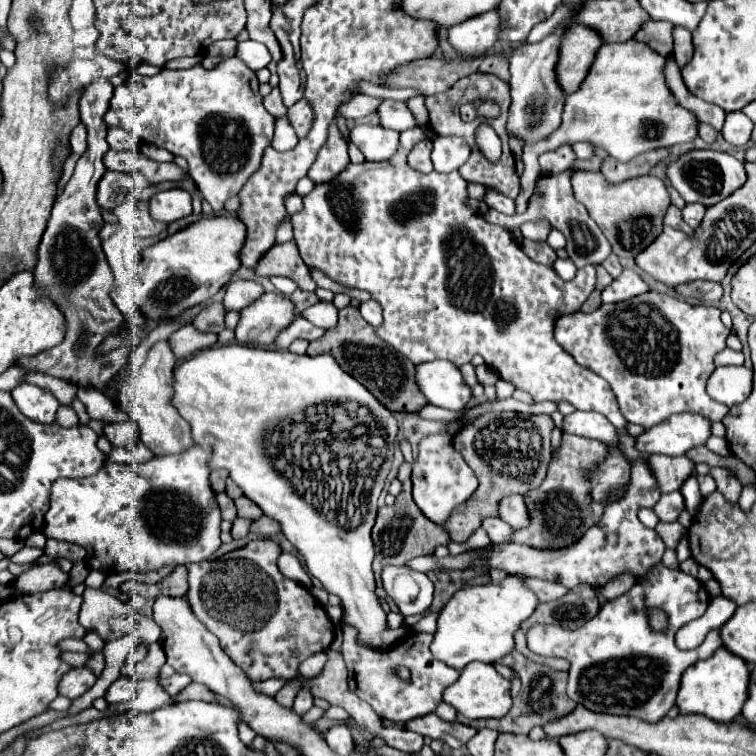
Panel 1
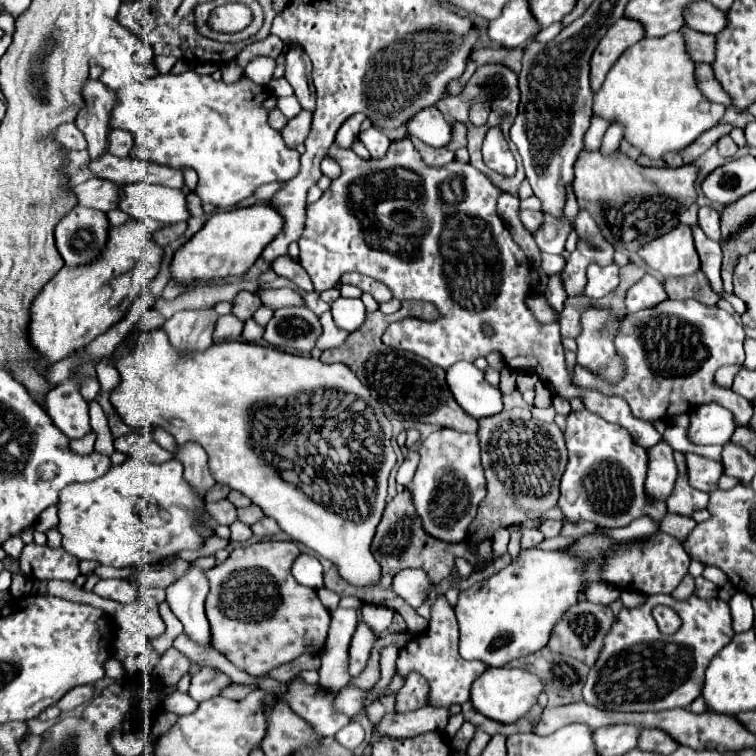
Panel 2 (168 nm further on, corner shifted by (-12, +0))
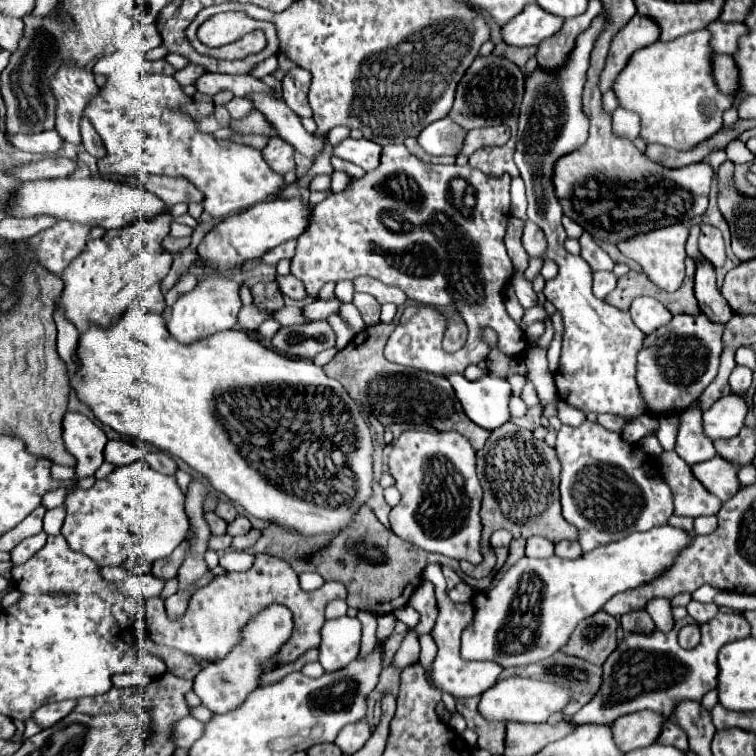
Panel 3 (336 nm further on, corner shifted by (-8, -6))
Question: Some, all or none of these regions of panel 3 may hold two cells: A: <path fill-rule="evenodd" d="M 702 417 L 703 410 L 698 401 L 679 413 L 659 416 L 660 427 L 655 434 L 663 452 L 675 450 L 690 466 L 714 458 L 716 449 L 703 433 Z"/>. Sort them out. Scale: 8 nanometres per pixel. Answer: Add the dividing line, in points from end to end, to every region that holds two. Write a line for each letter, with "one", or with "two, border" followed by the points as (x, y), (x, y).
A: two, border (678, 413), (674, 441), (675, 449)

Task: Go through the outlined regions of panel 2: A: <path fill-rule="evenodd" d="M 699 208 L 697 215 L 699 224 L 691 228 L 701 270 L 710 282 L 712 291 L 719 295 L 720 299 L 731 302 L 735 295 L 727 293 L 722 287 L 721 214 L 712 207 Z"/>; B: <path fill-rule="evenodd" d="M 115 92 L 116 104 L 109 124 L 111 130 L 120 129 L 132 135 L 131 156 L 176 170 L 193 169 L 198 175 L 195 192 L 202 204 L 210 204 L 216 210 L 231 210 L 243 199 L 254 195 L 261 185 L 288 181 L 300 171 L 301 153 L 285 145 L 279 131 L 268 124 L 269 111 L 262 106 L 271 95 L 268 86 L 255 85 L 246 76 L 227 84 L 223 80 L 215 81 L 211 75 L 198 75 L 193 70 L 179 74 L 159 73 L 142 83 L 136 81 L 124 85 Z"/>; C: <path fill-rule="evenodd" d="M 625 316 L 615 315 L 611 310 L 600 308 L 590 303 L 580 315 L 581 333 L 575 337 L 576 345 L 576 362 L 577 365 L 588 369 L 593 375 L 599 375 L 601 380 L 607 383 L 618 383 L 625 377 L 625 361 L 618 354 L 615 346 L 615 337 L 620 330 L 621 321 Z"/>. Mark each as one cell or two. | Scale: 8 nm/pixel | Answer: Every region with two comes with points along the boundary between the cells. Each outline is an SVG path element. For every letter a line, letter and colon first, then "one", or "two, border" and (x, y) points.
A: two, border (699, 224), (699, 228), (707, 236), (720, 242)
B: one
C: one

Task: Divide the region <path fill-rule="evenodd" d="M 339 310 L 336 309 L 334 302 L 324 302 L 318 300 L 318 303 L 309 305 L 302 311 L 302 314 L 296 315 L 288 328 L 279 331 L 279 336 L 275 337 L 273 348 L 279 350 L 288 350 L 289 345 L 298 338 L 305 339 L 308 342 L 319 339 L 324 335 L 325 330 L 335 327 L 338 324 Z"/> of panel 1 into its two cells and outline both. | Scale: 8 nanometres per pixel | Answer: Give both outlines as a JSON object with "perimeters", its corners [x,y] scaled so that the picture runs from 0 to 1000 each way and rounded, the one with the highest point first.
{"perimeters":[[[[421,397],[421,401],[409,403],[397,417],[417,433],[433,437],[447,429],[448,410],[444,409],[442,399]]],[[[392,417],[381,434],[369,438],[369,444],[364,446],[360,459],[369,463],[381,463],[382,456],[392,448],[398,447],[411,452],[426,446],[429,439],[430,435],[417,433],[403,419]]]]}

